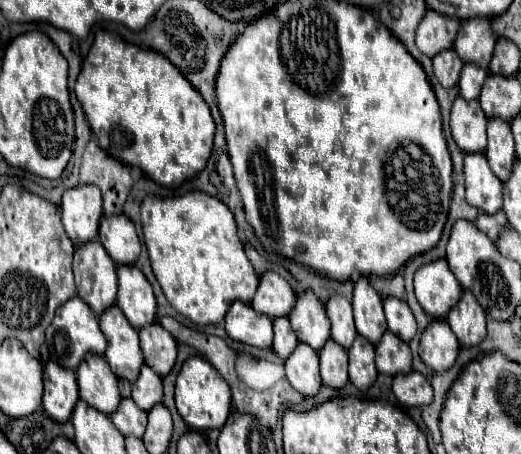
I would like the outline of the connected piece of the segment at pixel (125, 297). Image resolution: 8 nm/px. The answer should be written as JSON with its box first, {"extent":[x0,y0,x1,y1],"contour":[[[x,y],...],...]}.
{"extent":[117,265,157,329],"contour":[[[127,265],[117,267],[117,279],[119,279],[117,305],[127,317],[127,321],[135,329],[153,323],[157,301],[151,283],[145,279],[145,275],[135,265]]]}

